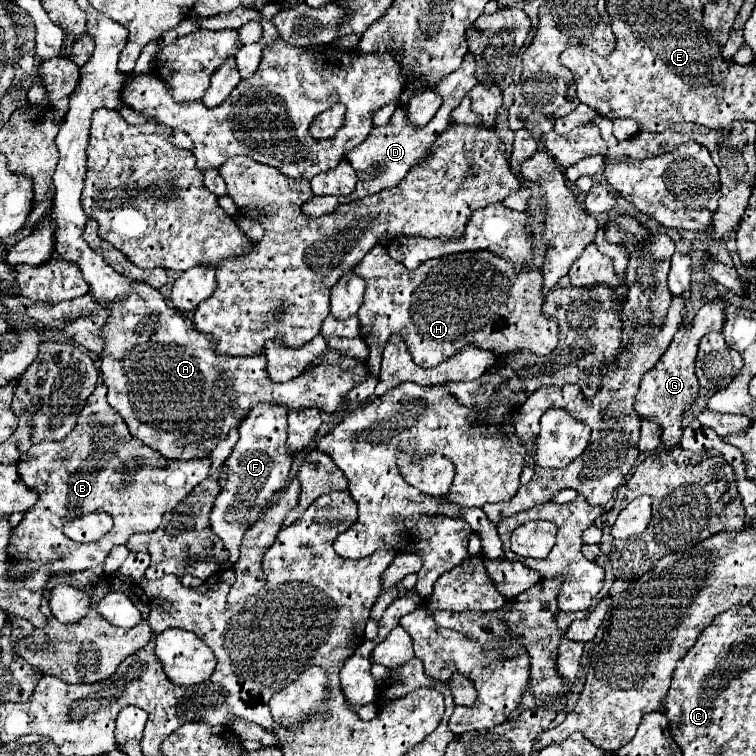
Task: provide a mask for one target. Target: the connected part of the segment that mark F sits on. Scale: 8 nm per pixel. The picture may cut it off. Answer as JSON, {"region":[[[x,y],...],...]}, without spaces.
{"region":[[[255,404],[247,420],[241,422],[239,434],[241,438],[225,462],[229,474],[221,478],[221,492],[211,510],[211,528],[229,552],[223,566],[239,560],[243,532],[259,518],[259,512],[271,504],[273,494],[287,486],[293,464],[291,452],[287,452],[287,408],[279,408],[279,404]]]}

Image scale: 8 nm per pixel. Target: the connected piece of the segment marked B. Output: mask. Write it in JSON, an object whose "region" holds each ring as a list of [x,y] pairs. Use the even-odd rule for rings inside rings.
{"region":[[[97,384],[71,434],[59,442],[41,440],[19,458],[19,476],[29,488],[39,492],[39,500],[25,512],[21,524],[13,530],[7,550],[17,562],[31,560],[35,566],[17,564],[11,570],[11,576],[25,576],[47,562],[51,562],[51,574],[61,570],[79,572],[103,564],[113,546],[127,544],[127,540],[137,532],[155,532],[161,516],[167,510],[173,510],[175,504],[179,504],[209,476],[209,456],[203,460],[169,460],[135,440],[129,434],[125,420],[109,406],[105,396],[107,388]],[[125,480],[131,484],[125,490],[117,490],[117,486]],[[97,510],[109,512],[115,520],[113,530],[101,540],[79,544],[61,531],[65,518]]]}

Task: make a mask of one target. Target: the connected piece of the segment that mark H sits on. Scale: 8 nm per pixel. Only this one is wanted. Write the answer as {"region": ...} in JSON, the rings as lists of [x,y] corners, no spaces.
{"region":[[[377,244],[355,266],[355,274],[363,276],[367,282],[365,298],[357,316],[361,322],[359,336],[365,340],[371,352],[367,360],[367,368],[375,376],[379,374],[383,348],[395,332],[405,340],[407,350],[413,356],[413,362],[423,368],[431,368],[443,362],[445,358],[453,356],[467,344],[473,344],[483,350],[491,350],[495,354],[517,352],[517,350],[549,354],[557,346],[557,338],[559,338],[557,322],[541,314],[541,304],[545,296],[541,292],[543,276],[539,268],[533,268],[533,266],[523,268],[517,274],[511,260],[503,260],[501,256],[495,256],[493,252],[479,250],[479,252],[463,252],[463,254],[433,258],[433,260],[427,260],[417,270],[407,270],[403,264],[399,264],[387,254],[385,246]]]}

